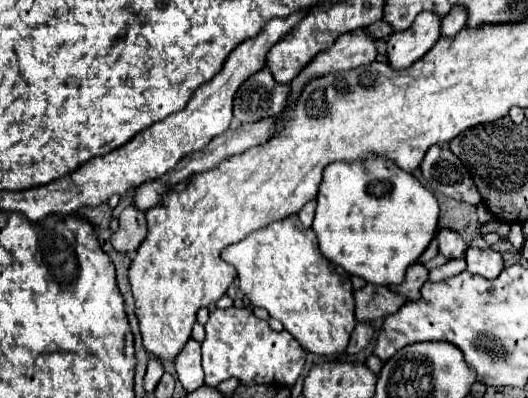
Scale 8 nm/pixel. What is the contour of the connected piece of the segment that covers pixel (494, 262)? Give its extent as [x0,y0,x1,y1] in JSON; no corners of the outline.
[466,247,504,279]

